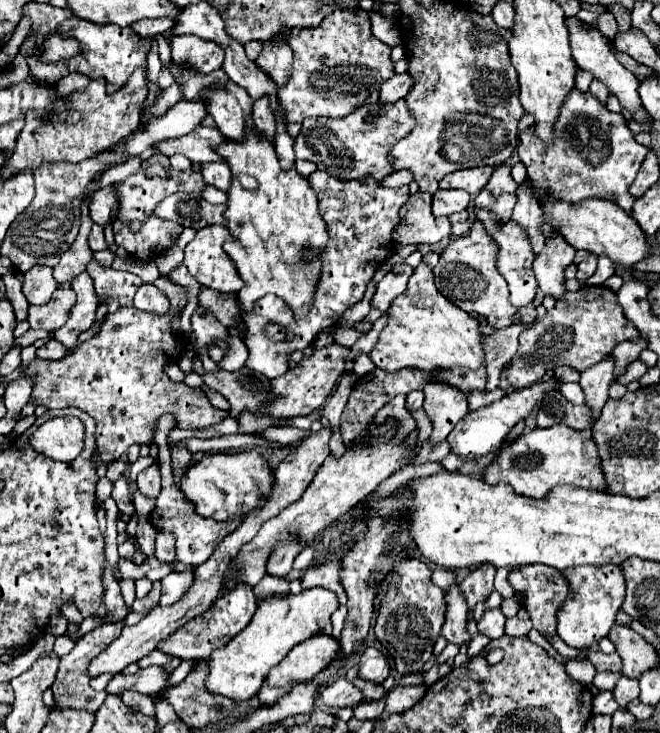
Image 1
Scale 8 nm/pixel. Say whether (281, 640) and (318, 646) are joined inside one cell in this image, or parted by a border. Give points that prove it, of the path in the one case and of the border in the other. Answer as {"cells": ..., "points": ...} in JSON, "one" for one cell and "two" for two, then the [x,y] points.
{"cells":"two","points":[[257,694],[263,681],[268,677],[269,671],[273,667],[280,665],[291,649],[294,649],[303,641],[320,634],[331,636]]}

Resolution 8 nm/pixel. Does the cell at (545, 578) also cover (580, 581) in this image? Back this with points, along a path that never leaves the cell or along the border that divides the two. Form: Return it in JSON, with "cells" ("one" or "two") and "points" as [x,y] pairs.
{"cells":"two","points":[[558,635],[557,613],[561,605],[564,605],[567,597],[572,595],[571,586],[562,572]]}

